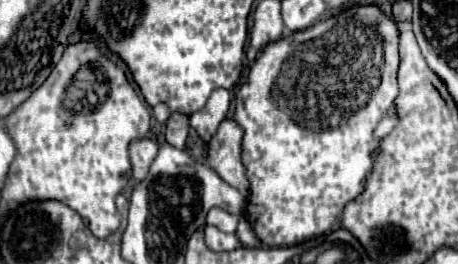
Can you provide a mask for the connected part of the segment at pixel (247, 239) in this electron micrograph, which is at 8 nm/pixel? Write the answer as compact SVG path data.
M240 220L236 234L238 234L238 238L240 238L240 242L242 242L244 246L248 246L248 248L258 248L258 246L260 246L258 236L254 234L252 226L250 226L246 220Z

